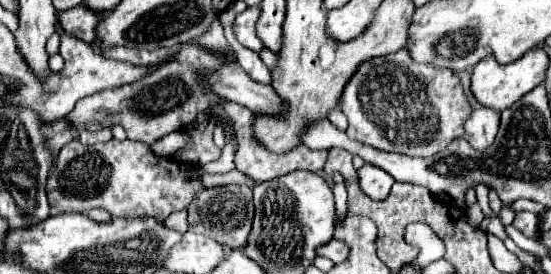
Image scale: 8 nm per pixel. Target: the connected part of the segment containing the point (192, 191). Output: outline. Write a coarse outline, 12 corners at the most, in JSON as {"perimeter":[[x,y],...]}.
{"perimeter":[[111,139],[61,149],[45,191],[57,213],[105,209],[153,217],[185,209],[199,171],[235,169],[221,157],[199,169],[149,145]]}

